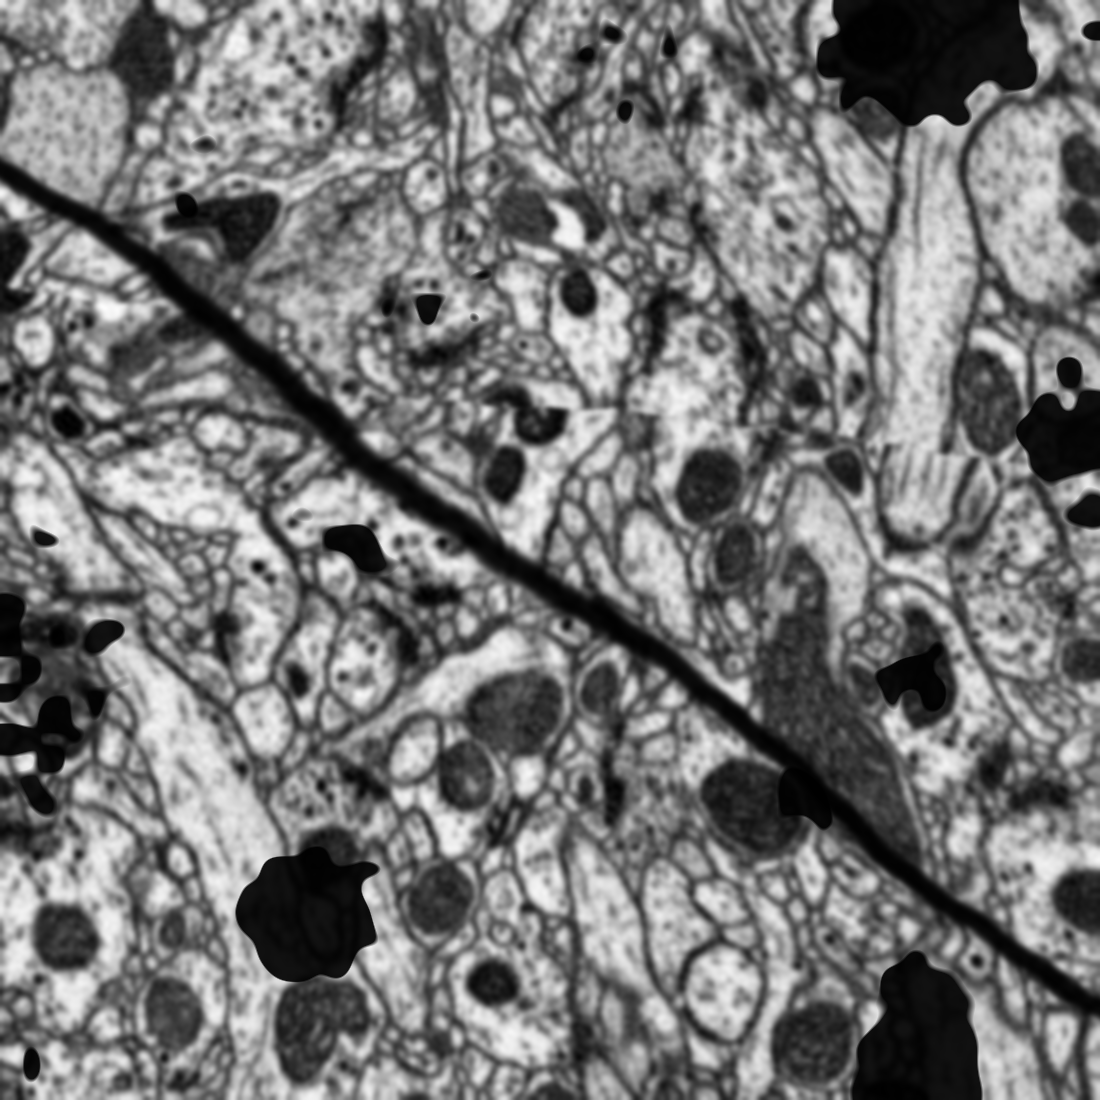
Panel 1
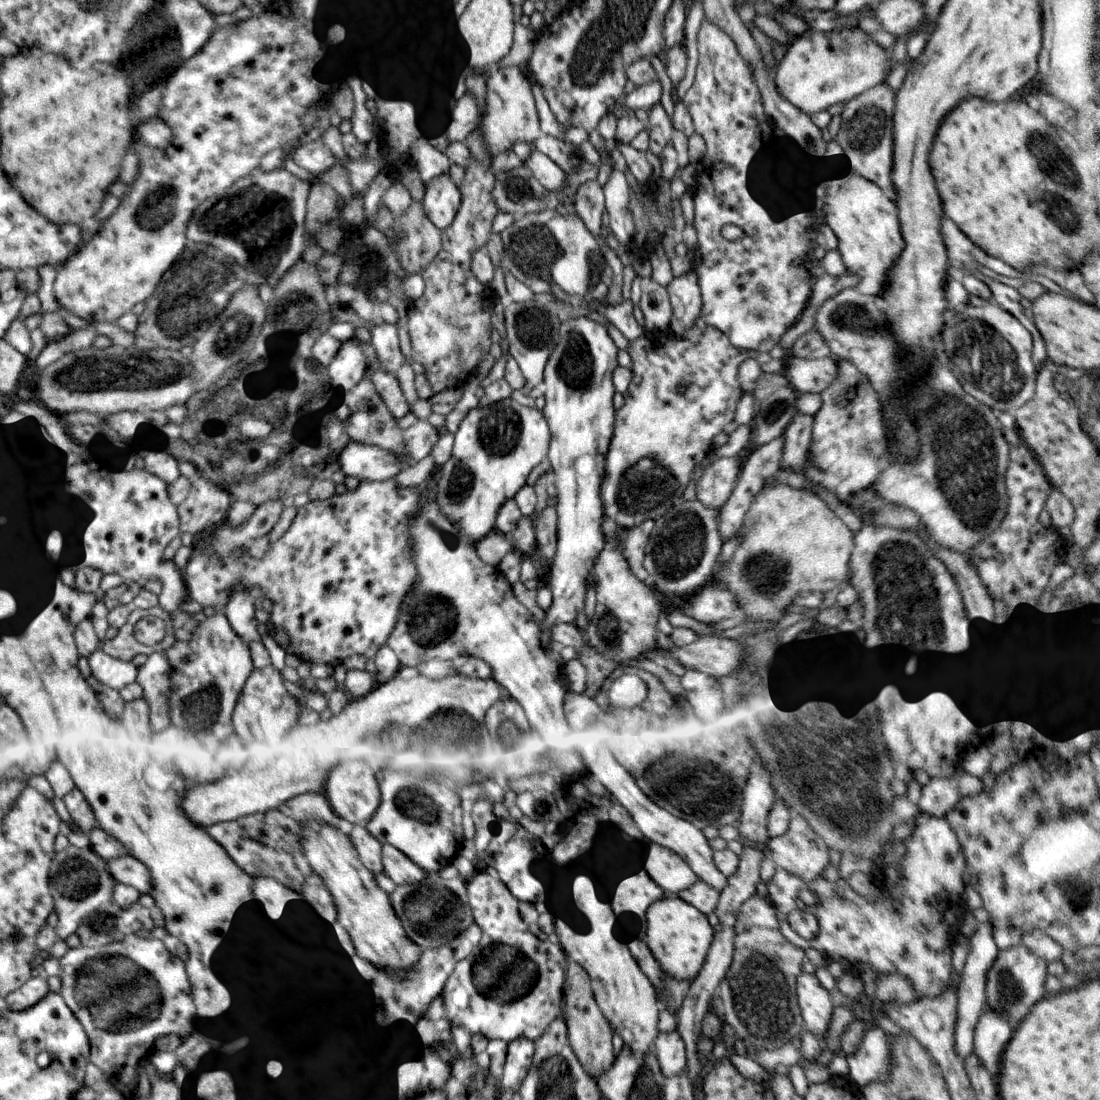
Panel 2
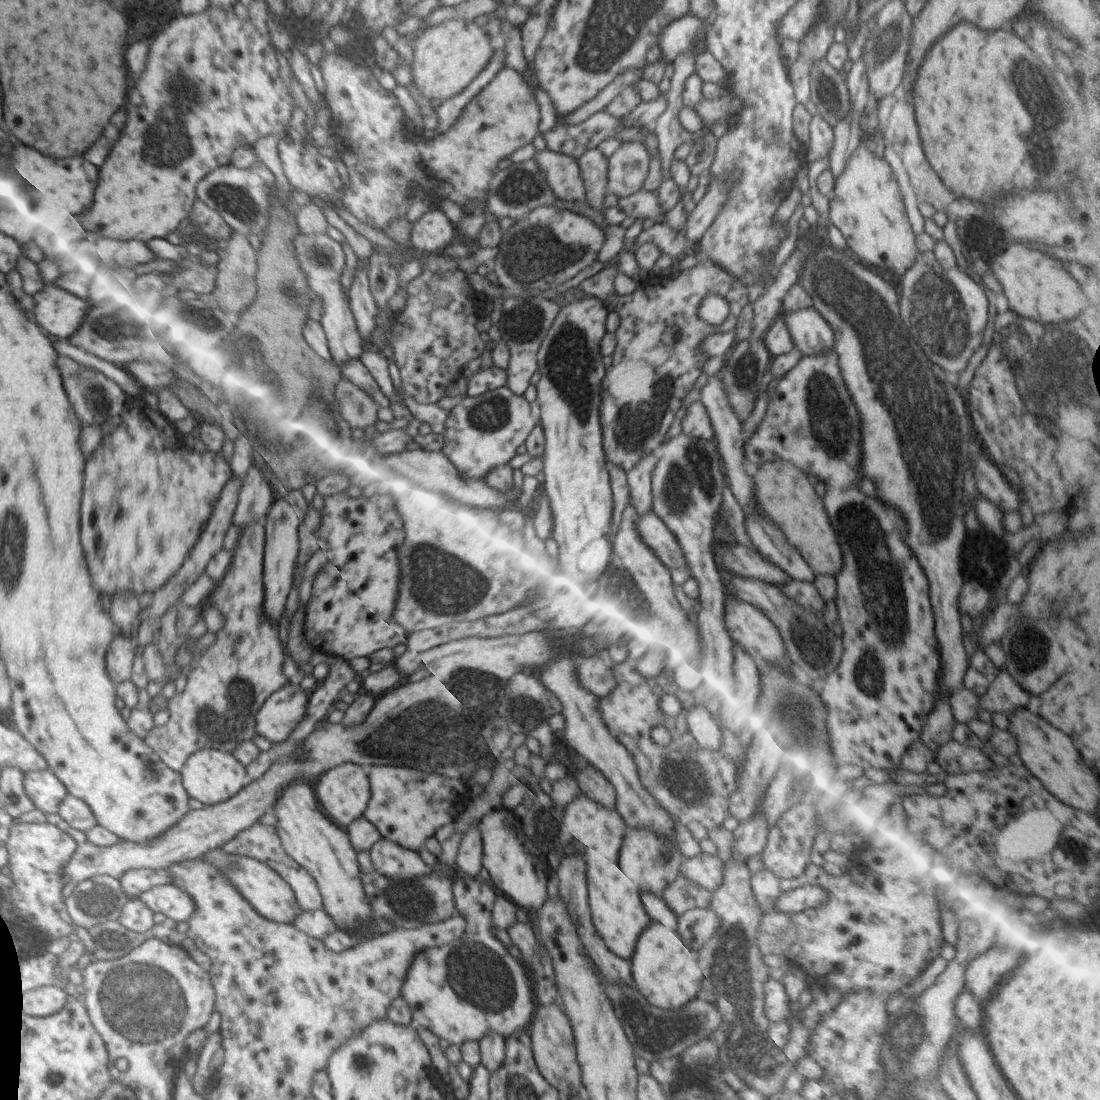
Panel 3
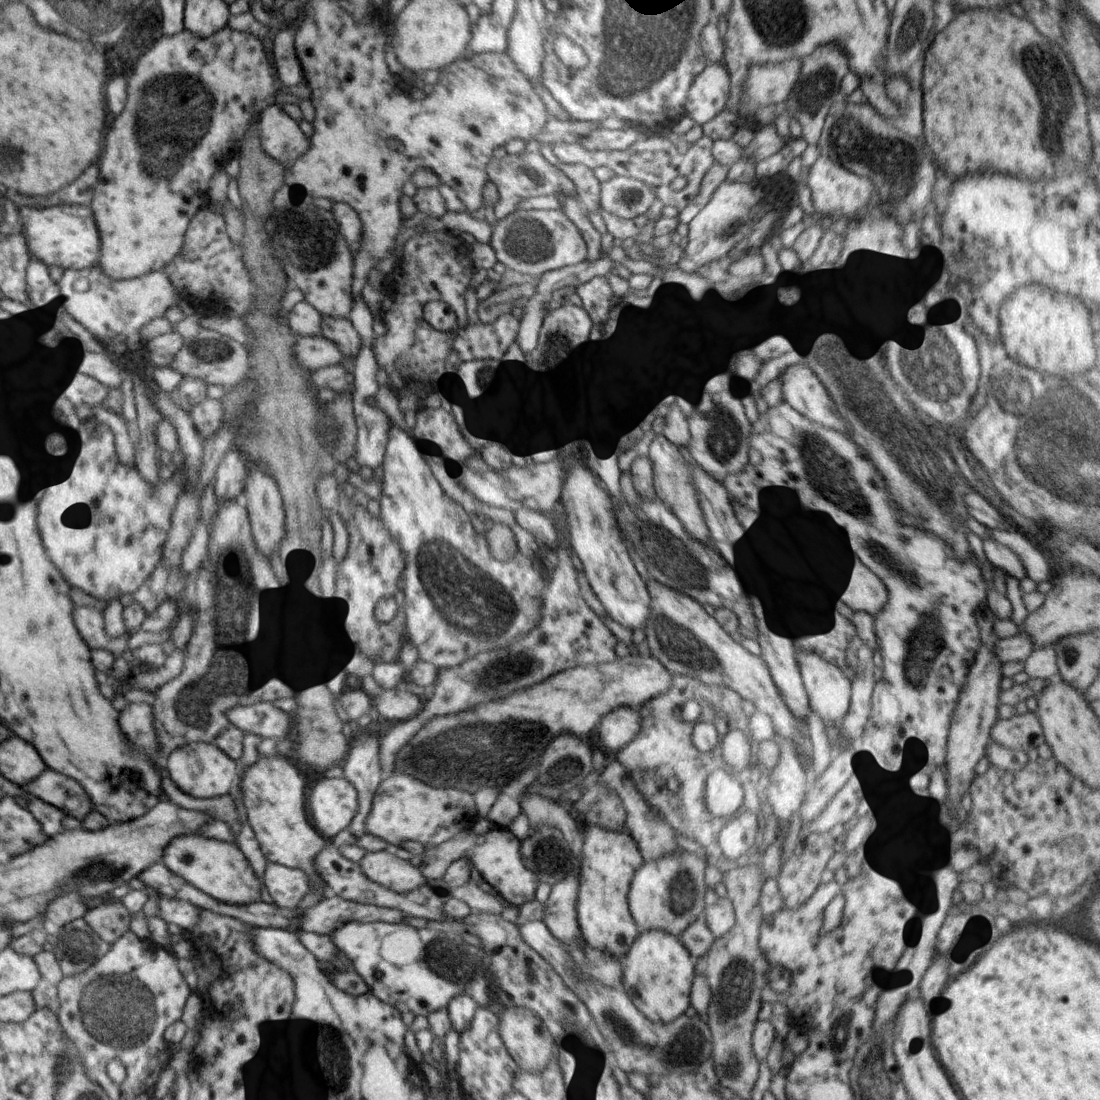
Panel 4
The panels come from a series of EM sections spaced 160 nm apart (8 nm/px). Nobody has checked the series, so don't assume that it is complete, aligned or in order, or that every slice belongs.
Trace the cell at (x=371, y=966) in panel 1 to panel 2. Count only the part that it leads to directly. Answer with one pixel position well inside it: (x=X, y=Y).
(x=368, y=917)

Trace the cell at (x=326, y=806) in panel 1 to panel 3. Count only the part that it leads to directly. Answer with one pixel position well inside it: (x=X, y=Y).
(x=261, y=841)

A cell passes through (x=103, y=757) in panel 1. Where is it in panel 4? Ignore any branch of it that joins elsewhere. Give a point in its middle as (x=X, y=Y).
(x=17, y=760)

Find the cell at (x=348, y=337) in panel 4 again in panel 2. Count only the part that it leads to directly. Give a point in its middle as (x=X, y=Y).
(x=386, y=384)

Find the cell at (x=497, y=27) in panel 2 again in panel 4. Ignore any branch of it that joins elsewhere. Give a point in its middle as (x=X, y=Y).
(x=433, y=29)

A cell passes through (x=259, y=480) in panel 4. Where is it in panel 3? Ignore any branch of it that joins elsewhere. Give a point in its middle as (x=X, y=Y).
(x=281, y=551)

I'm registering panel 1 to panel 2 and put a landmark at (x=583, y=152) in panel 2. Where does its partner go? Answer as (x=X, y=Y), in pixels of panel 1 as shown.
(x=569, y=113)

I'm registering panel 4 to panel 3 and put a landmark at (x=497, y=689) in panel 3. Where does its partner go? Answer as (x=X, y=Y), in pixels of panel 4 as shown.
(x=546, y=739)

